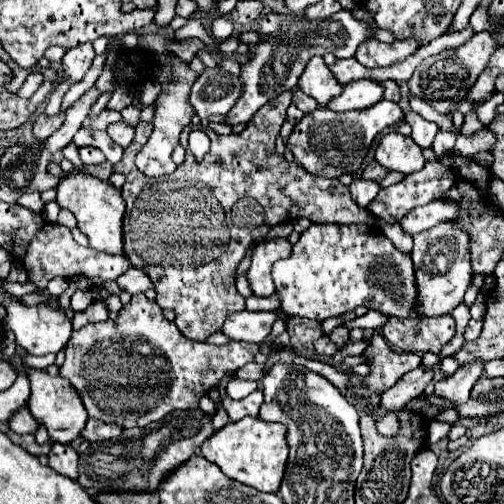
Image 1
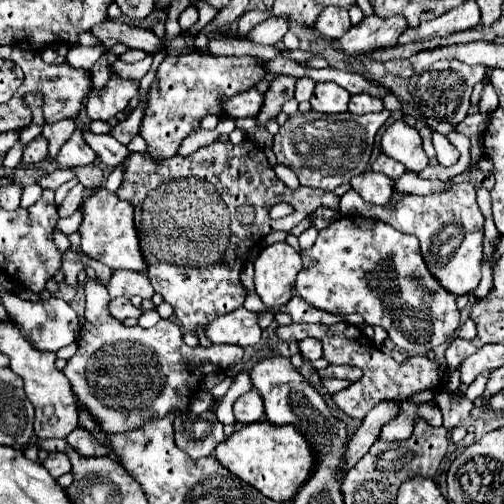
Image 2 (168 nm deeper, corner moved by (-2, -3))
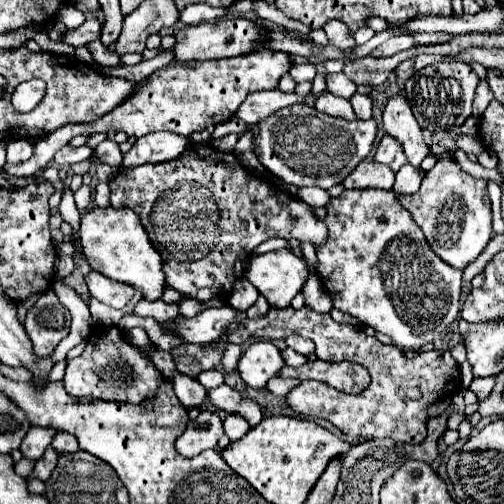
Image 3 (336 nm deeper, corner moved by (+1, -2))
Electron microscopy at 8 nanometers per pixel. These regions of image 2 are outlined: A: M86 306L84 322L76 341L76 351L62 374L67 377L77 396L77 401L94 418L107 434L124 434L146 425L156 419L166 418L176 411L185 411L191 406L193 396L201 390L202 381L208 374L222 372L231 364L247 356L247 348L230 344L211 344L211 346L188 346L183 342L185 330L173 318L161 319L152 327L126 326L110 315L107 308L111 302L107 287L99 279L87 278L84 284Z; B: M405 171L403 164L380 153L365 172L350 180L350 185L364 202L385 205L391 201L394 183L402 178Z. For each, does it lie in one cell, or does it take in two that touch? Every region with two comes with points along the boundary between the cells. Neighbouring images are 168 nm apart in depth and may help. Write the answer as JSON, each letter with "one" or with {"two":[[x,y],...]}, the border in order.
{"A":"one","B":{"two":[[368,168],[382,173],[393,183]]}}

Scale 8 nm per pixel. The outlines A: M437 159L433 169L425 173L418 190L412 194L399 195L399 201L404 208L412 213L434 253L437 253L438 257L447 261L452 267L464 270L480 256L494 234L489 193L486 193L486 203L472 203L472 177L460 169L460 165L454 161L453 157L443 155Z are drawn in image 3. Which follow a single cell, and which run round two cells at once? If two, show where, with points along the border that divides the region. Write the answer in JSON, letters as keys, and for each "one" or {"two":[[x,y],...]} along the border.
{"A":"one"}

